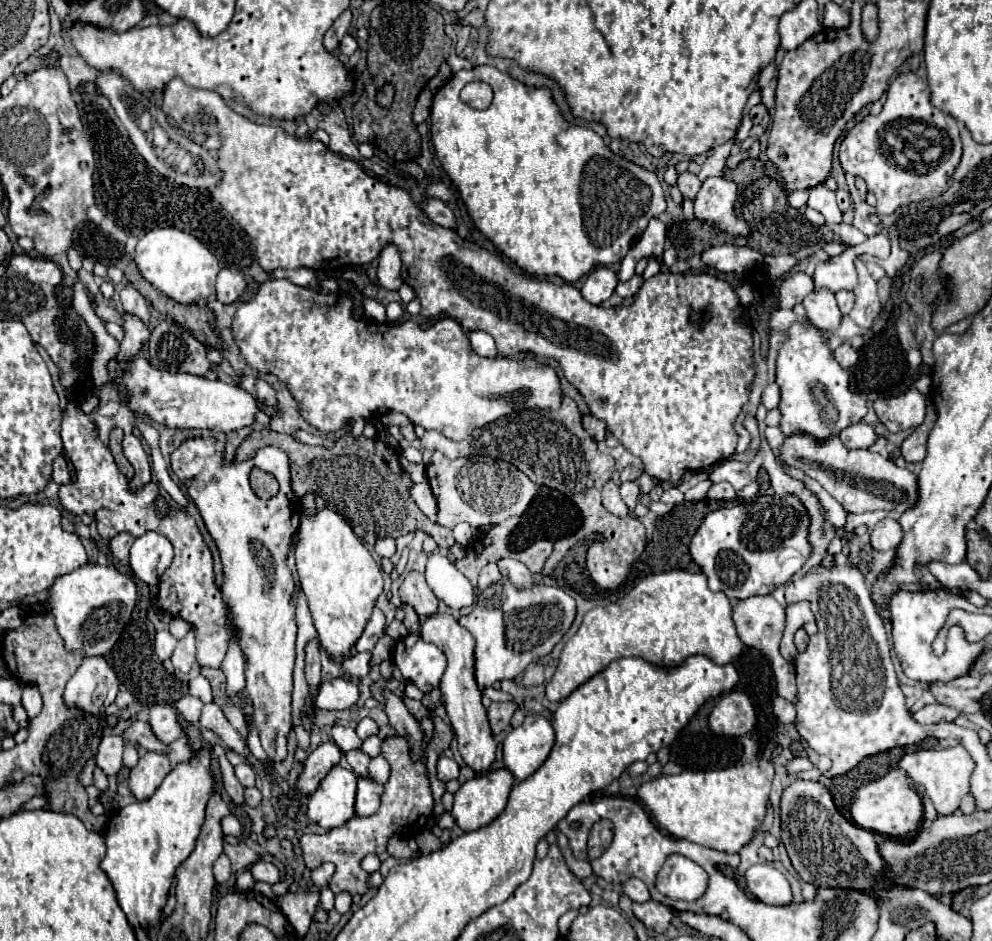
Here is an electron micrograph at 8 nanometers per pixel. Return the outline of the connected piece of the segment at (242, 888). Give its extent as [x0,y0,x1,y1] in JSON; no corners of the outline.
[235,870,254,892]

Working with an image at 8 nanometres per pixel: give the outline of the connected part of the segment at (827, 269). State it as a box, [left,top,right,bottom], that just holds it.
[814,248,856,292]

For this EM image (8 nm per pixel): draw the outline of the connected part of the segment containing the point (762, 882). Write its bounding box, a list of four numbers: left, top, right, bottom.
[744,864,792,906]

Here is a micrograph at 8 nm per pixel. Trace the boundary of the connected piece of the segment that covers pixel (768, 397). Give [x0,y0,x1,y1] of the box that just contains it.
[762,384,780,410]

